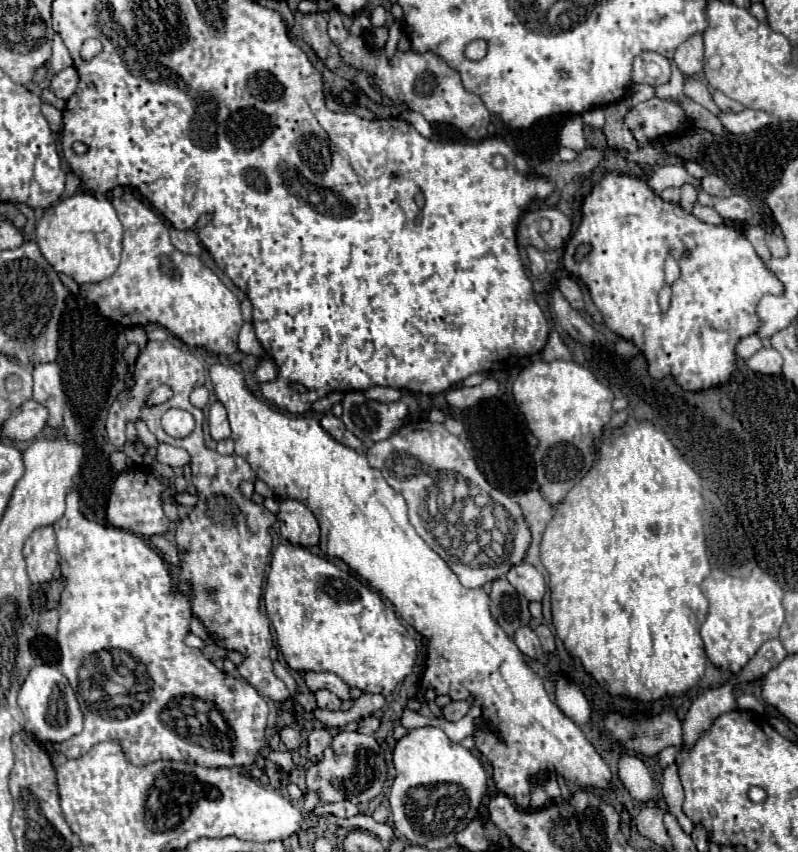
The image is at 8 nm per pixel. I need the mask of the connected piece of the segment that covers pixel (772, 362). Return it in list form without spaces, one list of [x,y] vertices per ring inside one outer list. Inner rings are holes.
[[[764,347],[760,349],[756,355],[752,355],[746,365],[754,371],[754,373],[762,373],[762,375],[780,375],[782,373],[782,355],[772,349],[772,347]]]

